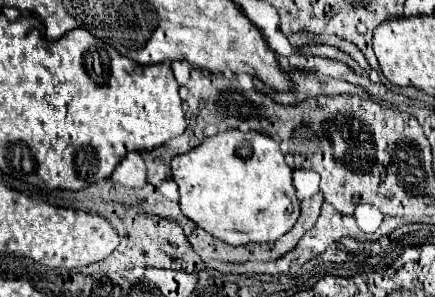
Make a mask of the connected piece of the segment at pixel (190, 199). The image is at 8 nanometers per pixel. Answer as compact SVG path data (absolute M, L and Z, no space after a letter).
M219 132L217 136L205 138L197 148L175 156L171 168L173 180L179 186L183 214L225 244L243 246L251 242L275 242L287 234L299 218L299 200L291 182L291 168L285 162L279 142L261 132Z

